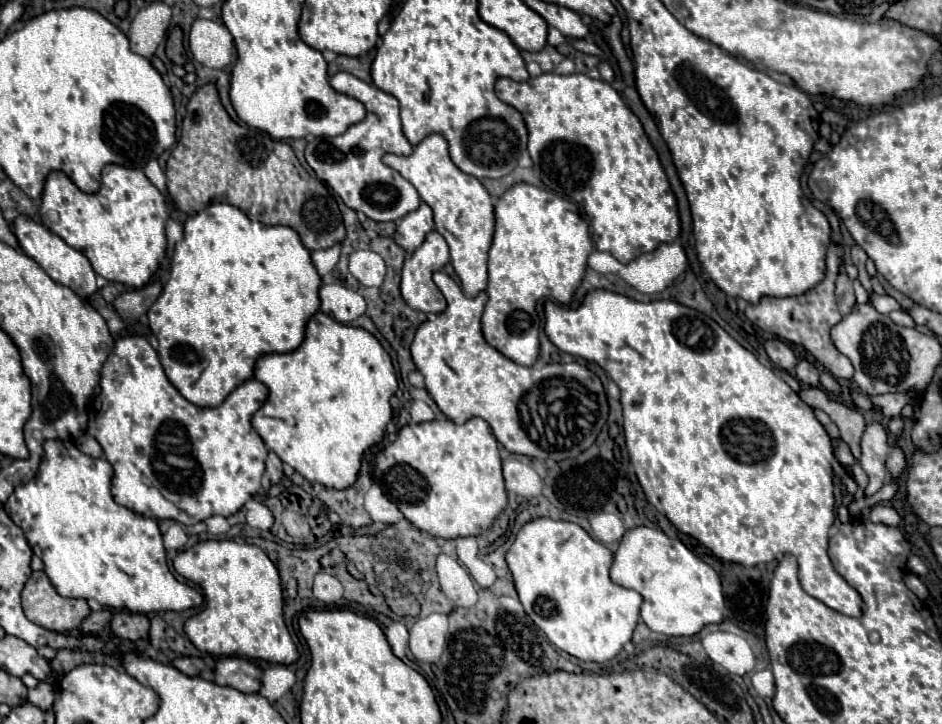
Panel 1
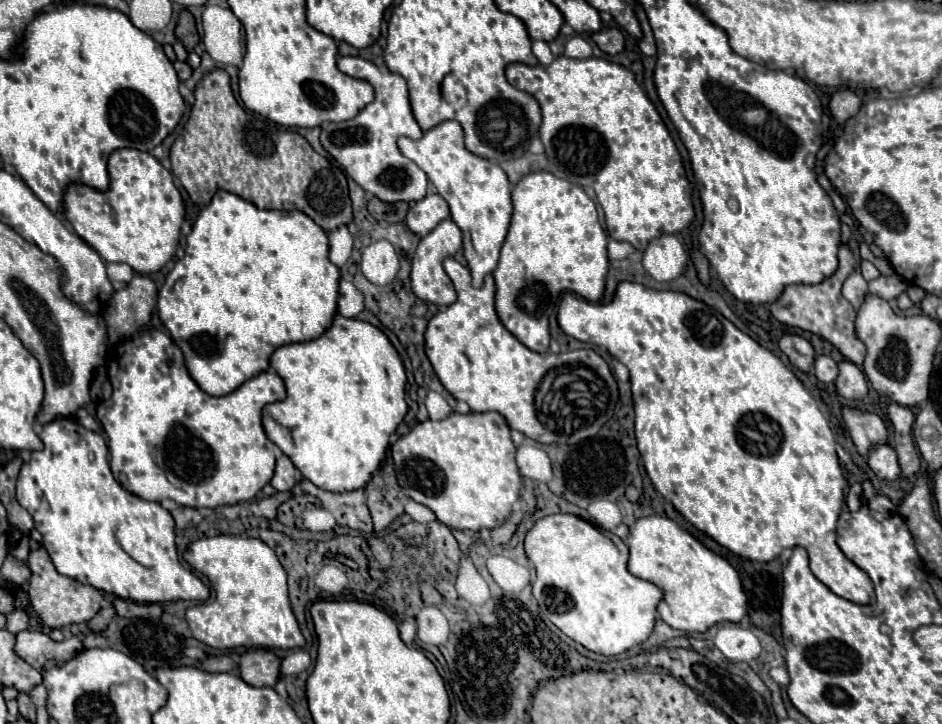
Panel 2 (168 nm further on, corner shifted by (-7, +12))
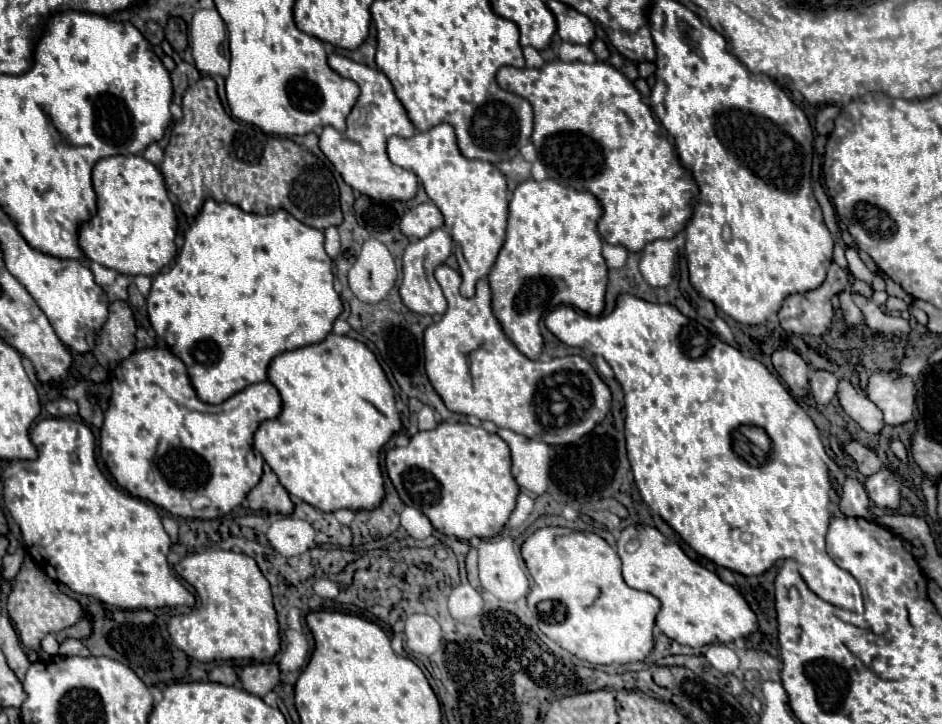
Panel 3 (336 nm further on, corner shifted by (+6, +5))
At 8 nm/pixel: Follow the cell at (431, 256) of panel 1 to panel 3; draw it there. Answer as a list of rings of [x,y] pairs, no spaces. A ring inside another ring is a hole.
[[[437,228],[429,236],[411,242],[405,248],[405,254],[403,254],[403,282],[401,282],[399,294],[401,294],[403,304],[409,310],[413,310],[417,314],[429,314],[429,316],[445,314],[447,300],[445,300],[445,296],[441,292],[441,286],[437,284],[433,272],[439,264],[443,264],[449,258],[451,248],[453,248],[453,240],[451,240],[451,234],[445,228]]]

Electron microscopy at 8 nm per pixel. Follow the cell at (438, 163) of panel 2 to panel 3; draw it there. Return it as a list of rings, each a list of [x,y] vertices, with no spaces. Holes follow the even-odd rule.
[[[437,124],[431,130],[417,132],[411,138],[391,136],[387,142],[387,152],[393,164],[417,174],[427,196],[441,210],[445,228],[453,236],[455,246],[461,250],[461,256],[457,254],[463,276],[461,294],[471,298],[475,294],[477,280],[489,274],[505,242],[509,198],[503,172],[491,162],[465,158],[457,148],[455,130],[451,124]]]

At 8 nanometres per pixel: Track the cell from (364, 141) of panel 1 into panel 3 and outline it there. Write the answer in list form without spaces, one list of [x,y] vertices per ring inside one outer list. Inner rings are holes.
[[[329,54],[329,66],[341,74],[343,78],[351,78],[359,84],[361,96],[357,98],[349,118],[347,118],[347,130],[337,132],[331,126],[325,126],[319,146],[323,154],[333,162],[337,172],[343,176],[343,180],[353,188],[359,190],[365,196],[371,196],[375,200],[411,200],[417,192],[417,176],[409,170],[403,170],[401,166],[395,166],[387,156],[387,140],[391,136],[403,136],[409,138],[415,134],[415,126],[411,124],[407,110],[397,100],[393,86],[389,78],[375,68],[369,68],[367,64],[353,62],[339,54]]]

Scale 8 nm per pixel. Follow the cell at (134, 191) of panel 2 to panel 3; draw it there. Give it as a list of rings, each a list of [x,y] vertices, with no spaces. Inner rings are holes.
[[[139,154],[101,158],[93,166],[93,188],[97,192],[97,214],[79,230],[79,246],[91,262],[103,264],[127,276],[137,276],[137,274],[155,276],[161,268],[165,268],[175,258],[177,252],[175,208],[167,196],[167,188],[161,172],[151,162],[147,162]]]

